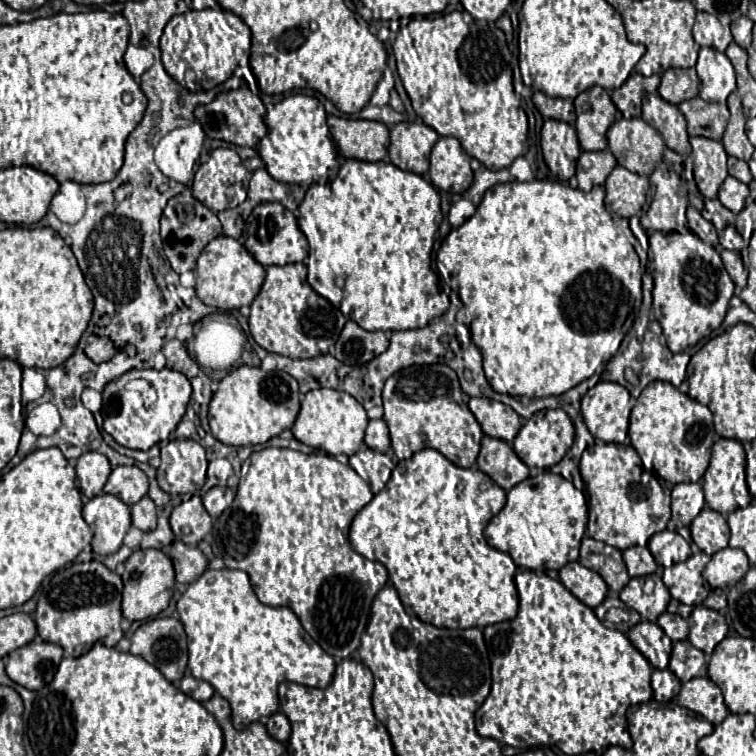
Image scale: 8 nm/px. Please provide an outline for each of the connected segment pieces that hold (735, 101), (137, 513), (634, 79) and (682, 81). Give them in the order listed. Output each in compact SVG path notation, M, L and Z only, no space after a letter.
M733 92L729 98L727 98L727 106L729 106L729 112L731 112L731 118L729 118L729 124L727 124L727 130L723 134L723 146L725 146L725 152L729 156L735 156L739 160L749 160L751 154L753 154L753 144L747 140L747 134L745 134L745 116L741 112L741 100L737 98L737 92Z
M149 496L141 498L137 504L131 506L131 518L133 518L133 526L143 530L143 532L157 528L157 506L155 506L155 502Z
M633 72L625 84L617 90L613 90L611 98L623 118L639 118L641 116L641 100L643 100L645 88L643 88L643 76Z
M669 68L661 76L659 96L671 104L681 104L683 100L695 98L699 94L699 78L695 68Z

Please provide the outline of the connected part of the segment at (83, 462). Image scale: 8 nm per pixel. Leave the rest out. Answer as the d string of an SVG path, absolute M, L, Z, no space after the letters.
M85 452L79 456L77 460L77 480L79 480L79 488L87 498L93 498L97 494L101 494L109 474L111 474L111 466L109 460L101 454L101 452Z

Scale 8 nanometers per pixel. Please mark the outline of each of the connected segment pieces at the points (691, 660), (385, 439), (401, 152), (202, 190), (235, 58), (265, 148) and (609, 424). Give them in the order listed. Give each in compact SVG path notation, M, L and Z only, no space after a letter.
M689 640L675 642L673 652L671 652L671 660L669 660L669 670L681 682L687 682L697 676L705 676L707 674L705 654L699 652L695 646L691 646Z
M369 420L369 426L365 430L365 444L371 450L383 452L383 454L389 450L391 442L389 442L389 430L385 420Z
M399 122L391 130L391 144L389 144L389 158L401 170L425 174L429 170L429 154L439 134L427 124L413 124L413 122Z
M217 148L211 152L209 160L201 164L199 170L195 172L191 190L201 204L205 204L213 212L221 212L227 208L235 208L246 200L249 180L250 173L243 165L239 154L231 148Z
M215 8L215 10L189 10L185 14L173 16L161 36L161 56L163 66L171 78L175 78L189 92L193 90L193 78L199 90L211 90L223 84L234 75L240 62L246 62L244 80L255 94L255 74L249 66L251 31L247 24L233 12Z
M293 94L277 102L265 118L271 132L261 140L259 154L269 174L285 184L325 184L339 172L339 154L327 128L327 114L317 98Z
M597 382L581 398L581 414L595 438L623 444L631 414L629 392L621 384Z

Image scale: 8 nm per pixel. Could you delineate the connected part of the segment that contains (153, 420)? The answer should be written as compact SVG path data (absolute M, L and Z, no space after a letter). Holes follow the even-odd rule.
M153 368L129 370L123 376L111 380L103 388L103 408L101 408L103 428L109 436L113 436L115 442L119 442L125 448L149 450L153 444L159 444L171 436L171 432L175 430L175 426L181 422L183 414L185 414L189 398L191 398L191 382L181 372L175 372L169 368L163 368L163 370L153 370ZM135 378L147 380L157 390L157 402L151 404L149 408L143 406L143 400L139 394L125 390L125 384L129 380L135 380Z

